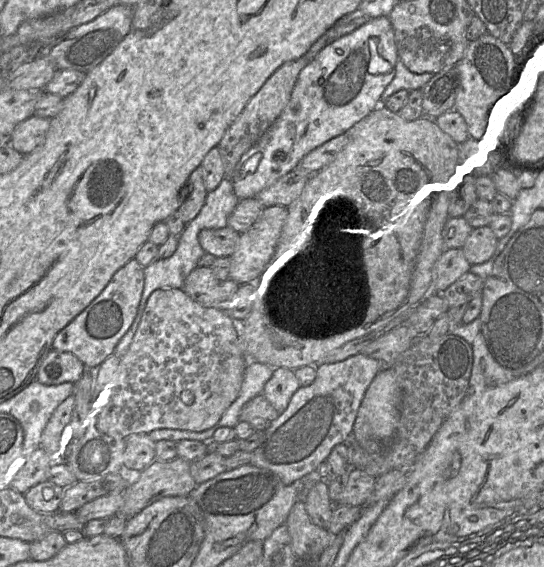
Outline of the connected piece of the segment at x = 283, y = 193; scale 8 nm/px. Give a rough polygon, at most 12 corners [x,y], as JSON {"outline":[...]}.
{"outline":[[296,166],[260,191],[264,208],[288,207],[300,197],[309,177]]}

